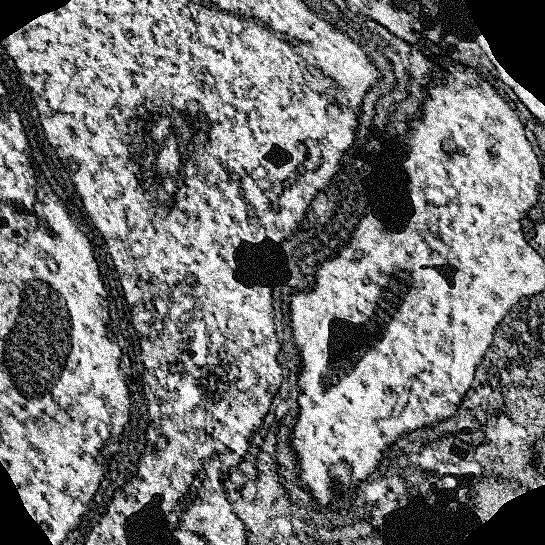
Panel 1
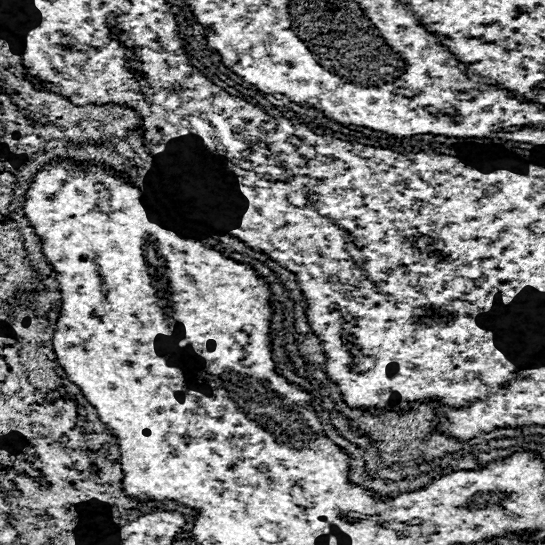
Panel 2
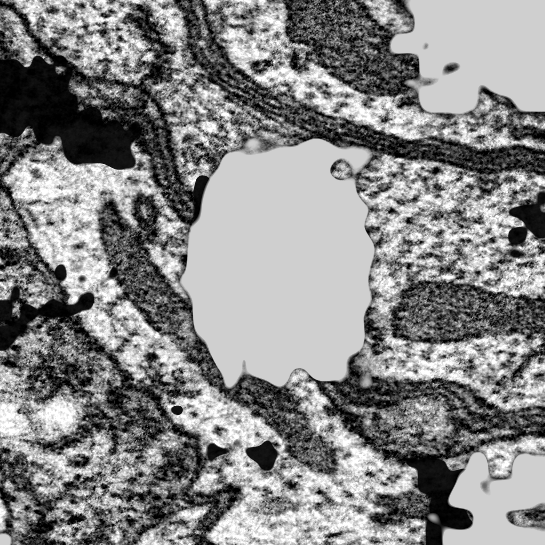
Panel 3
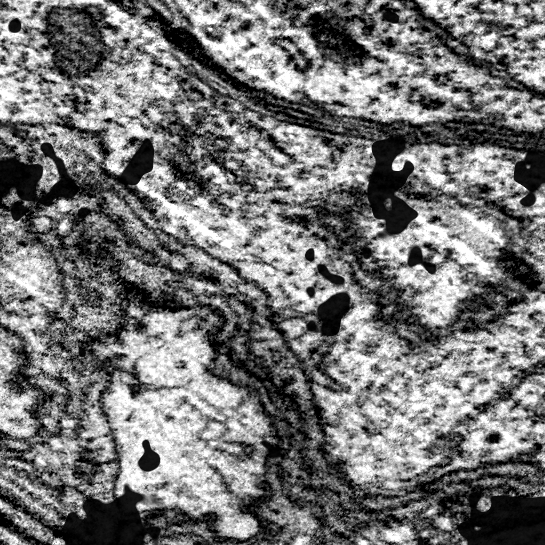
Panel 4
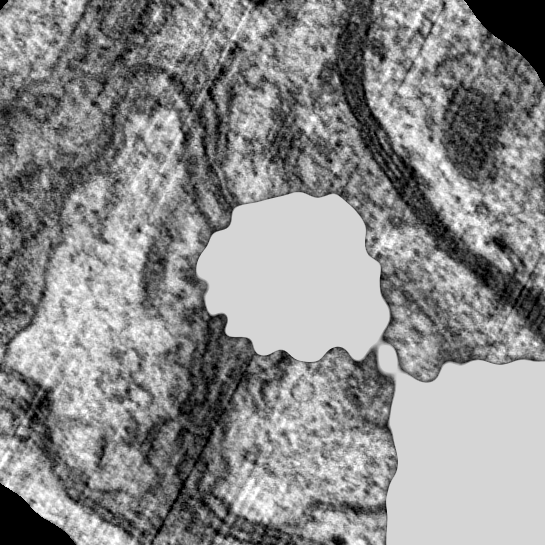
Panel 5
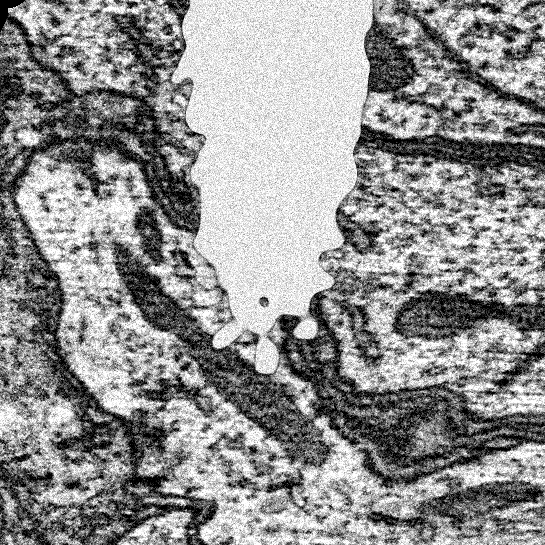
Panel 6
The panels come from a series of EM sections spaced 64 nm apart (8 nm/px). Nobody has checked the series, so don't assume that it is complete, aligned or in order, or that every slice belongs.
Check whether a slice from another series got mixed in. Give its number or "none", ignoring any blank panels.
none

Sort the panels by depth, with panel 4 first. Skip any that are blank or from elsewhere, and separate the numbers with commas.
4, 5, 1, 2, 6, 3

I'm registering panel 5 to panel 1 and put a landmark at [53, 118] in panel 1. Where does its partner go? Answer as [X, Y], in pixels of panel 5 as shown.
[529, 351]

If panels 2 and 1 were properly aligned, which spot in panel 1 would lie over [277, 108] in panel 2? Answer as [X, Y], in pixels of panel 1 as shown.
[131, 357]

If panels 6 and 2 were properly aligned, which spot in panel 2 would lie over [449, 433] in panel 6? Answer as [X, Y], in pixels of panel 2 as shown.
[449, 433]

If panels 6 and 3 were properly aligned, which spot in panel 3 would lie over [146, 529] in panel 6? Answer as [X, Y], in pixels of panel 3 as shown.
[146, 529]

